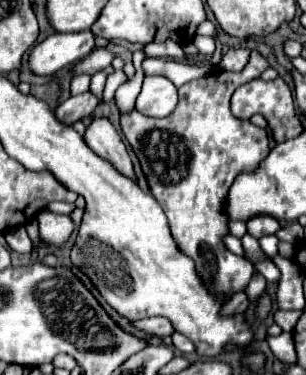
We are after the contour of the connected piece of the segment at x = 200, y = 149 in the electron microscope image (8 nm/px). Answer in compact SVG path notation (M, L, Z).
M252 50L249 62L241 72L215 68L209 76L183 84L179 102L169 116L151 118L143 114L127 114L121 118L121 130L143 166L155 200L169 218L175 242L195 260L205 286L225 296L245 290L255 268L249 260L229 252L221 240L227 234L223 202L235 176L243 170L253 170L265 154L269 154L267 132L253 126L249 120L235 118L229 110L229 100L235 88L261 76L267 68L267 58Z

